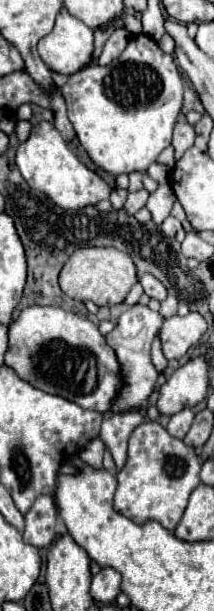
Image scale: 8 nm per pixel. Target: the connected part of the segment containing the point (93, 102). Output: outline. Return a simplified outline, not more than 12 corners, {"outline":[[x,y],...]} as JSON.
{"outline":[[134,35],[60,93],[110,175],[144,173],[182,109],[174,57]]}

